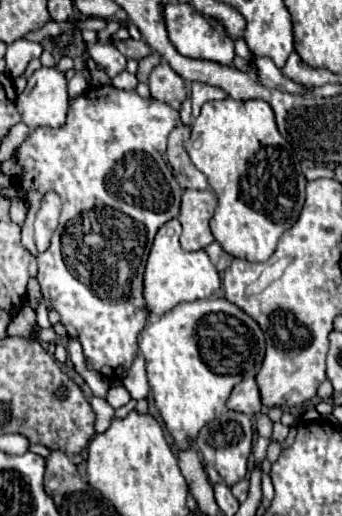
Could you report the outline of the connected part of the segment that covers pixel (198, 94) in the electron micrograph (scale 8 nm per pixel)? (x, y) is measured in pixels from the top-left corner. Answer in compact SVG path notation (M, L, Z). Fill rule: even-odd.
M192 82L190 88L192 88L192 116L194 118L200 114L200 108L202 108L204 102L222 100L222 98L228 96L222 88L214 88L214 86L208 86L208 84L202 84L202 82Z

